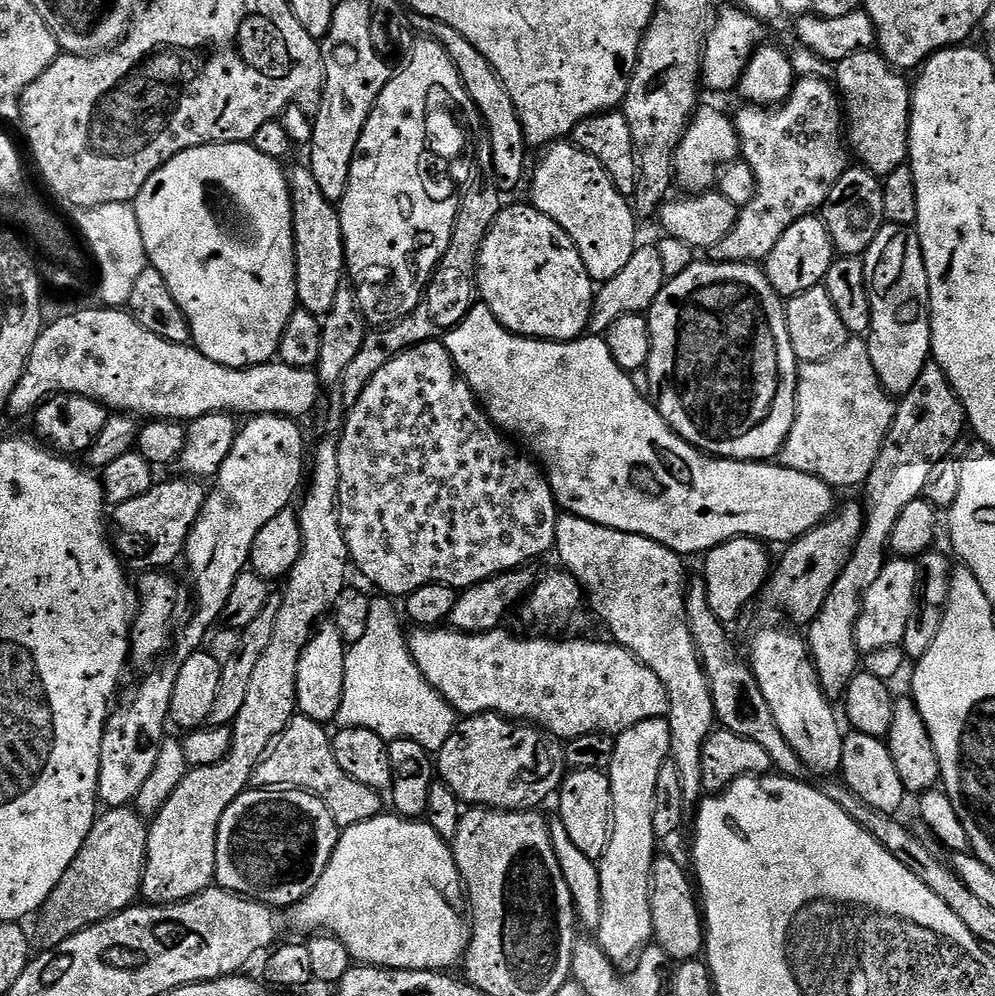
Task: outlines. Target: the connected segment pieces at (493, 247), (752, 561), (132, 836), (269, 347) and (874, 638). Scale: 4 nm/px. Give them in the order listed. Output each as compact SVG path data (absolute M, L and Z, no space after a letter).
M527 203L524 204L517 208L501 207L498 218L492 223L478 254L475 291L482 303L492 311L494 318L498 318L500 325L513 336L553 342L581 339L589 331L588 319L591 318L594 281L566 230L546 218L546 214Z
M739 536L711 548L703 557L704 577L702 583L710 598L710 610L724 623L731 625L731 620L755 598L765 591L770 579L770 563L768 552L763 543L751 536Z
M132 806L109 808L97 815L82 850L35 917L41 949L57 948L66 938L137 903L146 866L148 826L149 821Z
M252 143L242 144L203 144L197 148L187 148L178 153L170 162L166 162L142 186L137 194L134 207L138 214L138 227L142 229L142 242L146 246L146 254L151 267L166 278L166 286L170 286L170 294L174 294L174 302L186 314L186 322L192 331L191 343L206 358L218 362L227 368L253 368L256 364L267 364L280 351L280 339L286 330L286 322L290 322L292 313L296 311L296 243L294 242L294 226L292 225L292 192L288 188L286 168L281 161L266 158L266 154L258 154Z
M892 558L885 563L878 578L868 584L860 602L856 624L852 627L857 653L867 654L874 650L886 650L886 646L903 645L915 585L916 565L911 559Z

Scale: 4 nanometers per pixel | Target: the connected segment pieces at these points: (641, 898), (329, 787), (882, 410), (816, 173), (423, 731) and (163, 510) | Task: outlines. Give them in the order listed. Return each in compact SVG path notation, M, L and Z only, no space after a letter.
M667 719L638 722L616 736L612 761L606 769L612 791L612 833L604 856L598 862L602 882L602 918L594 936L601 950L613 962L628 959L631 961L637 953L649 947L653 939L650 894L652 893L652 864L658 855L656 849L658 841L654 834L654 789L658 786L658 770L662 770L662 762L669 759L671 750L670 726Z
M299 714L293 716L286 730L276 739L276 743L268 749L252 775L251 787L256 790L299 790L311 792L330 810L337 828L343 830L358 822L366 822L370 818L381 815L381 793L370 786L362 786L362 782L354 782L332 753L330 732L325 725L314 722Z
M849 339L848 344L842 346L842 350L838 350L838 354L830 354L830 358L826 358L822 362L810 362L809 364L799 365L796 377L796 421L786 438L783 448L780 449L779 463L790 470L798 470L811 476L817 476L818 479L826 481L836 490L852 488L855 484L863 485L867 481L869 474L874 470L874 462L878 462L878 454L882 450L884 440L888 436L890 426L896 417L896 406L897 401L889 396L884 391L884 387L880 385L880 379L874 370L874 362L870 362L870 350L868 349L867 339Z
M806 77L797 79L783 104L771 108L744 106L740 113L735 113L734 123L742 141L743 163L750 166L756 179L756 193L745 208L739 209L730 234L707 249L706 256L713 264L756 264L767 260L770 250L778 246L778 238L782 238L794 222L823 209L834 182L848 171L850 152L846 147L846 120L837 89L827 79Z
M383 594L377 597L370 599L362 638L347 649L346 682L335 723L340 728L374 730L389 742L413 740L426 751L439 753L457 726L458 713L418 670L404 632L399 629L402 616L397 605L395 608L395 603Z
M179 479L153 483L146 494L133 498L131 502L115 505L113 512L116 513L110 516L115 532L114 547L129 569L168 570L179 556L181 559L185 555L188 536L204 511L206 488L200 485L203 483L199 479Z

